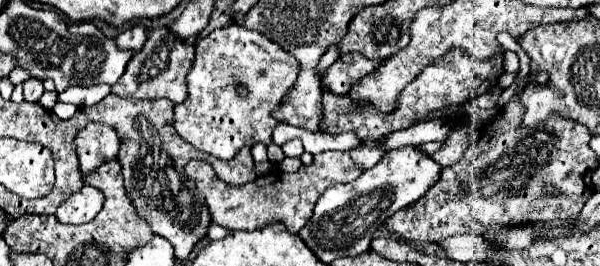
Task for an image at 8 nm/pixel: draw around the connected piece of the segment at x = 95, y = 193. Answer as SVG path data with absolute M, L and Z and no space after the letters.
M83 185L81 191L73 193L67 197L57 209L55 209L55 219L59 223L69 223L69 225L79 225L93 221L99 209L103 207L103 193L91 185Z

